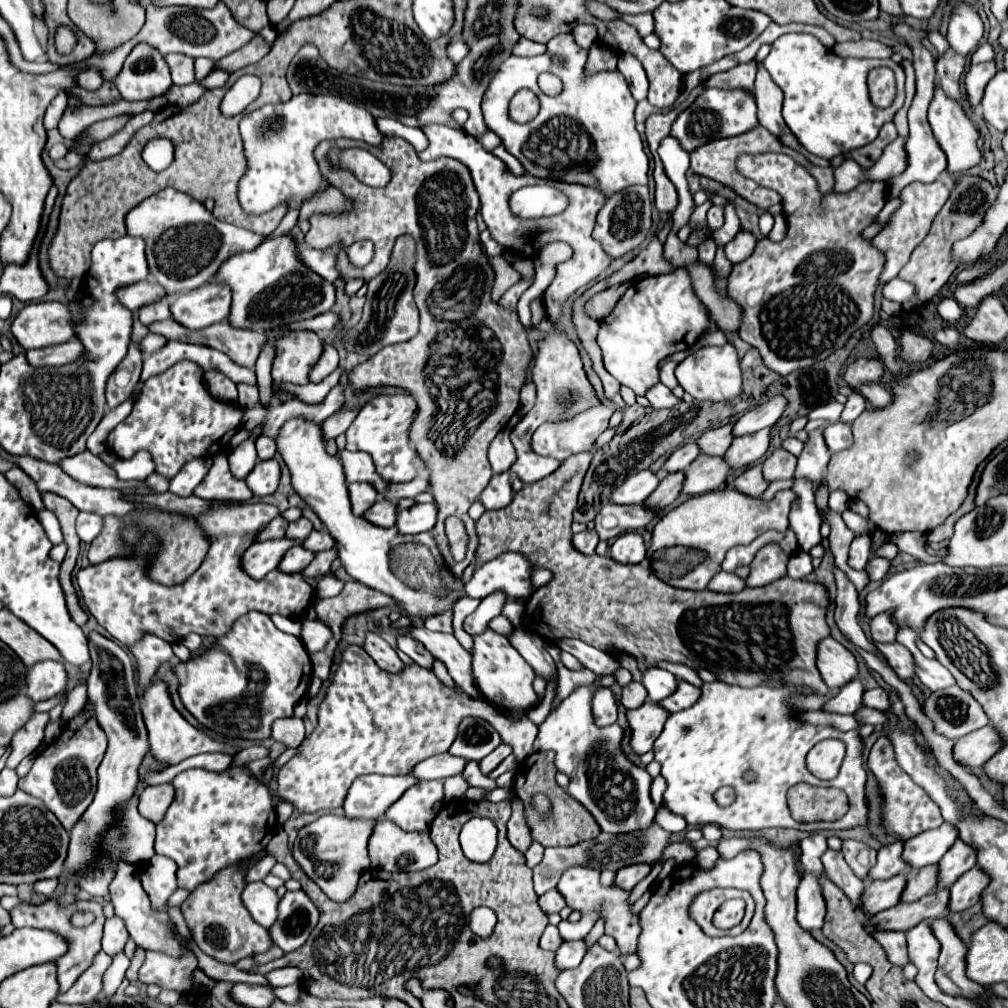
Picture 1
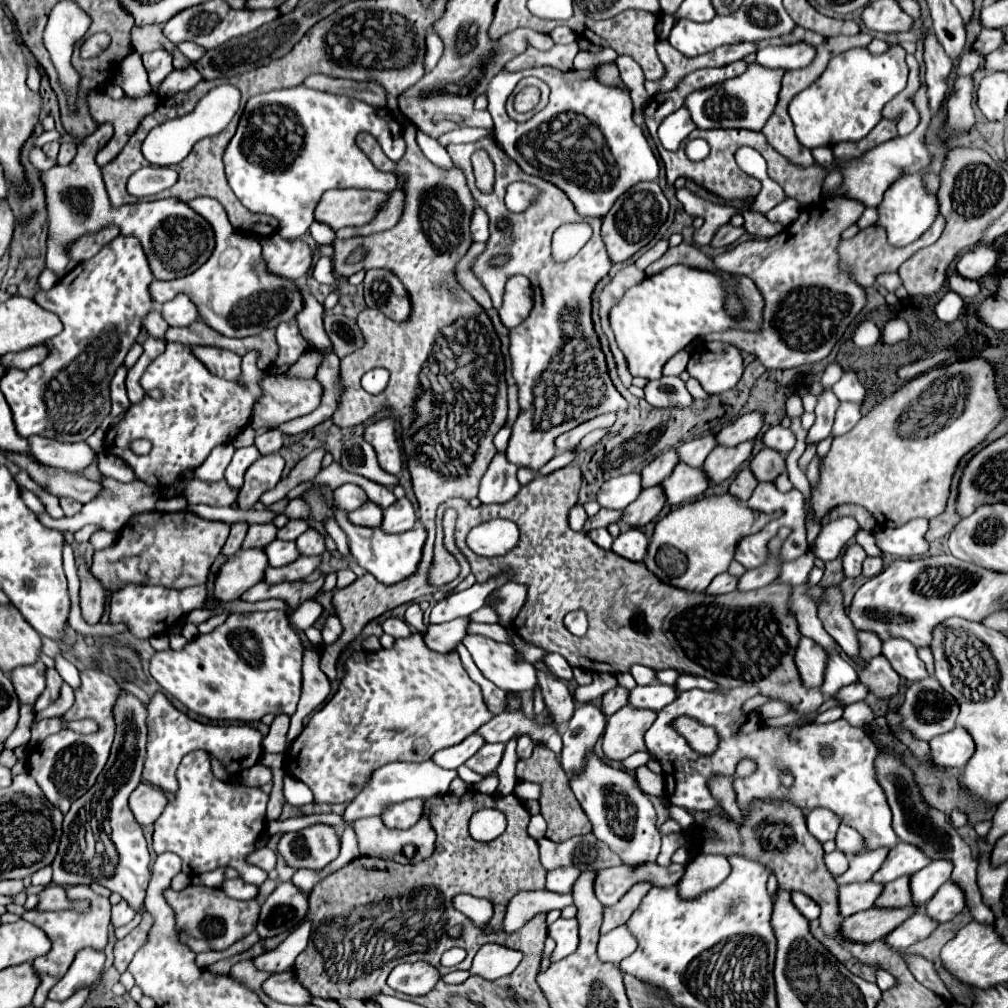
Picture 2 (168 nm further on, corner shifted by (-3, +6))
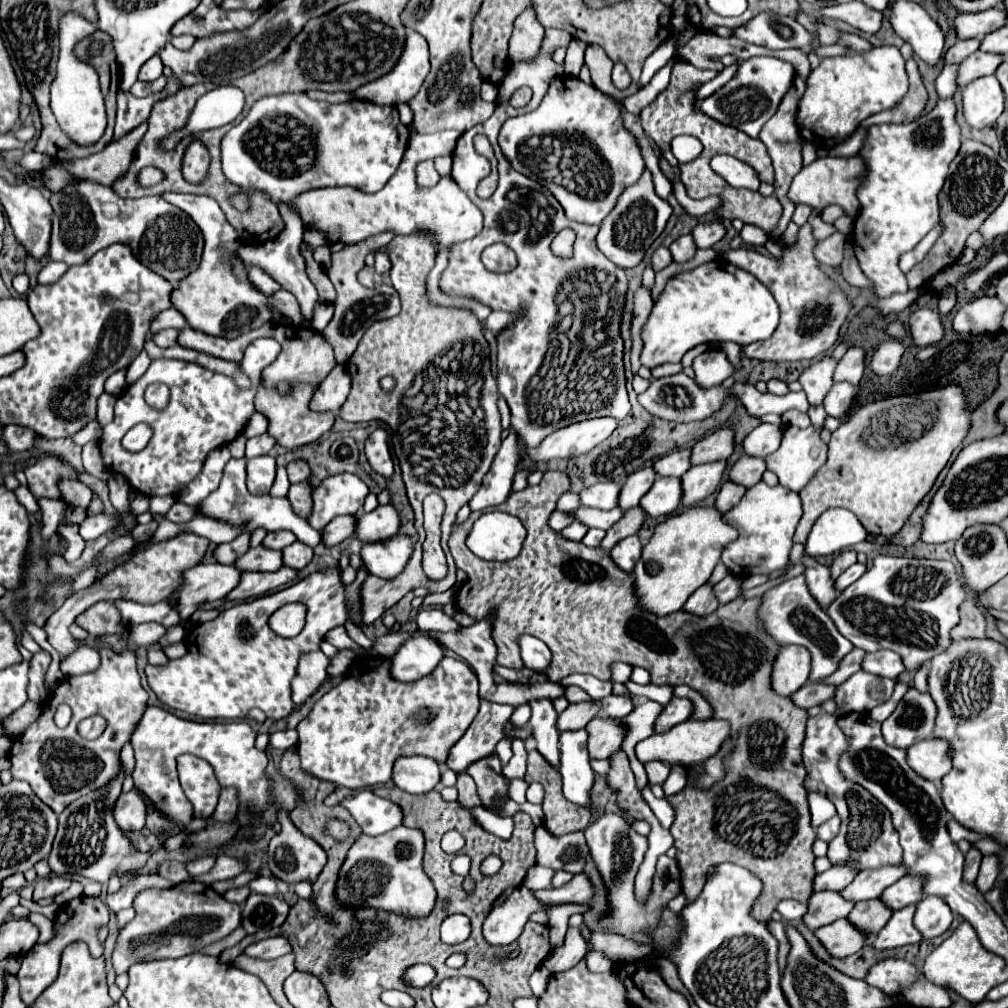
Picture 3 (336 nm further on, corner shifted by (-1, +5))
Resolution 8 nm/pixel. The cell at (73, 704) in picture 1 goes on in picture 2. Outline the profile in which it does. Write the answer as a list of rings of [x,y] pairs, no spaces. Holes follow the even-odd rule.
[[[57,657],[55,663],[57,663],[57,671],[59,671],[59,675],[63,677],[63,681],[65,681],[69,687],[79,689],[79,687],[81,687],[81,677],[79,677],[77,667],[75,667],[73,663],[69,663],[65,657]]]

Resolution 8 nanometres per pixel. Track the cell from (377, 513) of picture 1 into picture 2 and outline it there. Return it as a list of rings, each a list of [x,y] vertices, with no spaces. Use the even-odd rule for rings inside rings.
[[[367,501],[365,505],[349,513],[349,521],[361,527],[379,527],[383,521],[383,509],[377,503]]]

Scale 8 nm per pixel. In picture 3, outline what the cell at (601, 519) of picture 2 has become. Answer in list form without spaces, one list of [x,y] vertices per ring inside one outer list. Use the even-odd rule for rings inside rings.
[[[575,520],[573,524],[569,524],[567,528],[561,530],[561,536],[567,538],[567,540],[581,540],[585,536],[585,532],[587,532],[587,526]]]

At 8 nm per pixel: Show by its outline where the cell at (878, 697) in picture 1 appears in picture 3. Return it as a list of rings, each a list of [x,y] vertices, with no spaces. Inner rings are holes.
[[[807,682],[795,694],[791,694],[789,700],[799,708],[811,708],[811,706],[819,706],[827,698],[833,698],[833,694],[835,694],[835,686]]]

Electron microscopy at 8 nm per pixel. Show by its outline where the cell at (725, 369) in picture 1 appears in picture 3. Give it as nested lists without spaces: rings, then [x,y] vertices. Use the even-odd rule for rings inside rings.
[[[711,348],[711,350],[703,352],[701,356],[697,356],[693,360],[693,370],[695,370],[697,384],[703,388],[717,386],[735,372],[735,368],[727,360],[725,352],[717,350],[717,348]]]

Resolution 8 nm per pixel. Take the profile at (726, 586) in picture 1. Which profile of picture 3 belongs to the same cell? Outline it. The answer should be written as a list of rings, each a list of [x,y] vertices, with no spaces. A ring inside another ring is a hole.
[[[703,584],[699,590],[695,590],[691,594],[691,598],[687,598],[687,602],[683,604],[683,612],[691,612],[695,616],[705,616],[715,612],[719,606],[717,598],[711,592],[711,584]]]

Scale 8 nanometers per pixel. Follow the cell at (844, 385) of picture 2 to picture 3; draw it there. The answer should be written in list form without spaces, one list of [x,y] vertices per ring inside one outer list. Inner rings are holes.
[[[851,346],[847,350],[847,354],[839,360],[833,380],[835,382],[847,380],[847,382],[857,386],[861,376],[863,376],[863,370],[865,370],[865,350],[859,348],[859,346]]]

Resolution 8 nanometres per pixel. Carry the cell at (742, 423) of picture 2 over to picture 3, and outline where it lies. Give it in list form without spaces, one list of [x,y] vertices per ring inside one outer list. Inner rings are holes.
[[[729,428],[715,430],[691,448],[691,466],[727,460],[733,452],[733,432]]]

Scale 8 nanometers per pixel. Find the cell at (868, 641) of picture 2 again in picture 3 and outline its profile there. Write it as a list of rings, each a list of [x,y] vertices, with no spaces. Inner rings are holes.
[[[853,648],[853,650],[839,662],[835,674],[823,678],[823,684],[831,684],[831,686],[839,686],[839,684],[843,684],[851,674],[855,674],[855,672],[859,670],[863,656],[865,656],[865,652],[863,652],[861,648]]]

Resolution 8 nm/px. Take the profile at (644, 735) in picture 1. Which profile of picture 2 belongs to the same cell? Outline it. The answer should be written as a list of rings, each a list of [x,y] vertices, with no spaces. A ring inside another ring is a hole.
[[[631,705],[613,713],[605,727],[603,751],[609,759],[627,759],[631,753],[645,749],[643,735],[653,725],[655,711],[633,709]]]

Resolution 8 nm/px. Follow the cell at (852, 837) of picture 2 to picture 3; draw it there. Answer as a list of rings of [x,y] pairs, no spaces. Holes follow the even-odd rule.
[[[839,816],[823,822],[823,826],[817,826],[817,838],[829,842],[839,832]]]

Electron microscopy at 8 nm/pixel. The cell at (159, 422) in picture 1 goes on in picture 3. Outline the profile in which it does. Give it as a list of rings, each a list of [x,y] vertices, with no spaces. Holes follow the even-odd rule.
[[[259,338],[247,346],[239,368],[251,380],[249,390],[241,390],[233,378],[225,378],[225,374],[211,372],[191,362],[153,360],[147,372],[135,384],[127,386],[117,398],[113,422],[101,428],[99,448],[103,464],[107,464],[109,472],[125,476],[125,480],[145,496],[179,494],[181,488],[203,470],[203,462],[211,450],[227,446],[245,430],[251,414],[255,414],[253,398],[261,382],[261,372],[279,356],[279,352],[281,346],[273,338]],[[153,382],[165,382],[171,390],[171,400],[165,410],[149,408],[143,400],[145,388]],[[139,422],[147,422],[153,428],[153,438],[143,450],[127,452],[121,446],[121,438]]]

